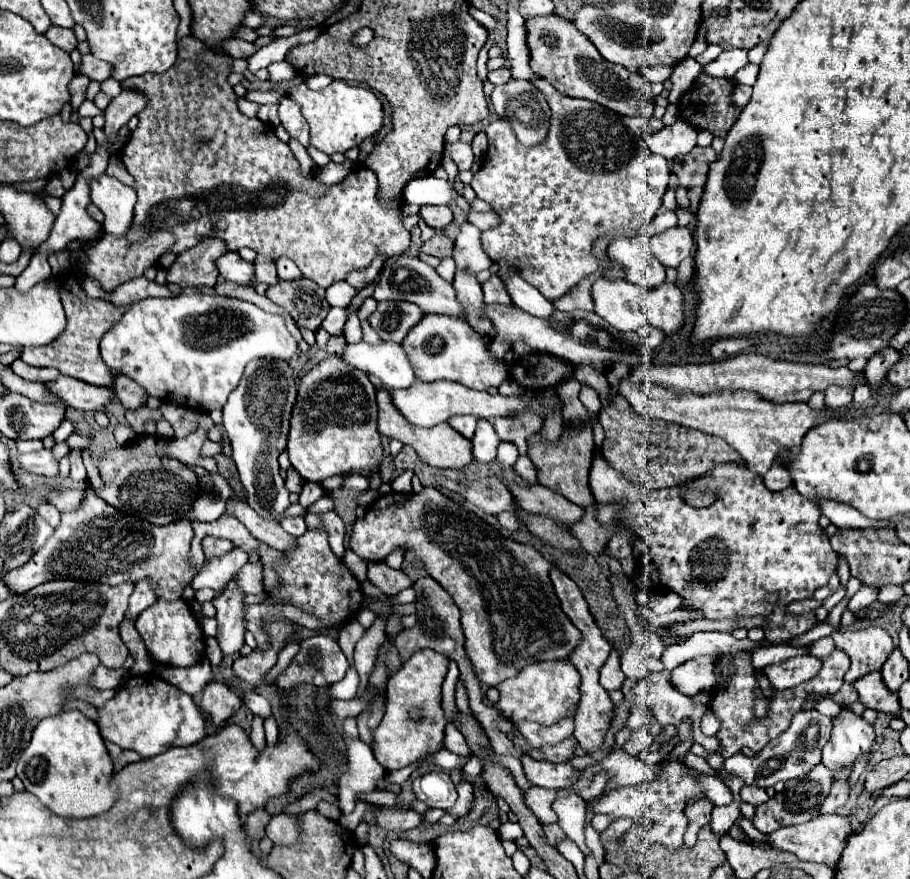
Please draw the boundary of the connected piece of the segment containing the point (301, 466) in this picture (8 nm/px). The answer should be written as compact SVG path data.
M327 357L301 377L287 443L289 461L305 481L315 483L353 469L375 471L383 459L375 421L375 387L369 377L365 373L355 373L355 369L347 369L339 357Z

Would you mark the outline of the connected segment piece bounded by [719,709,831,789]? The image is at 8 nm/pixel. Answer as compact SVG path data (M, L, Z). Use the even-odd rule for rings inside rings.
M807 709L807 711L799 711L789 729L779 735L775 741L771 741L763 751L755 753L751 759L745 757L743 753L737 753L735 757L729 757L725 759L725 767L719 771L721 777L727 777L729 773L731 775L737 775L741 777L745 783L749 785L759 785L763 789L767 787L773 787L777 781L789 781L789 779L797 779L805 773L809 773L815 765L821 763L821 749L823 745L827 743L827 737L831 733L831 717L825 717L821 715L819 711L815 709ZM813 727L815 729L815 739L807 739L807 729ZM807 743L807 747L805 747Z

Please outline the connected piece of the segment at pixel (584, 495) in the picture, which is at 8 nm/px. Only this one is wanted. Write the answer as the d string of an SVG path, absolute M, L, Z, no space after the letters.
M565 427L559 443L545 445L539 435L529 437L529 457L539 469L539 483L577 503L579 507L591 507L595 503L589 489L589 471L593 463L593 433L591 427Z

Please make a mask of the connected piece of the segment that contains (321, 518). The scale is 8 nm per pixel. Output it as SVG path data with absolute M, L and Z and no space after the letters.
M327 511L323 515L305 515L305 523L309 529L323 529L329 537L329 545L335 551L335 555L341 559L345 553L343 547L343 535L345 535L345 525L337 517L335 511Z

